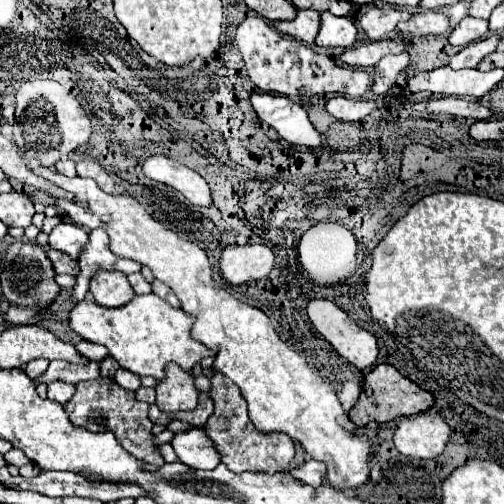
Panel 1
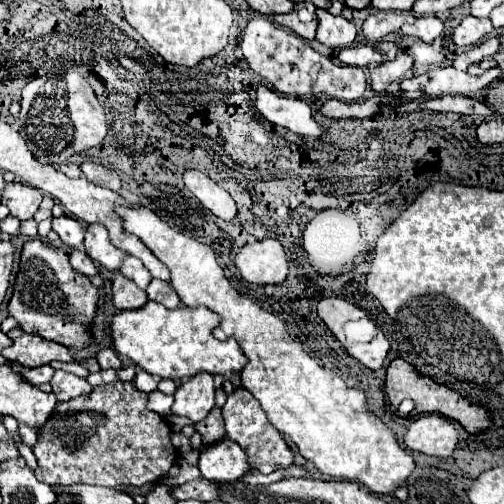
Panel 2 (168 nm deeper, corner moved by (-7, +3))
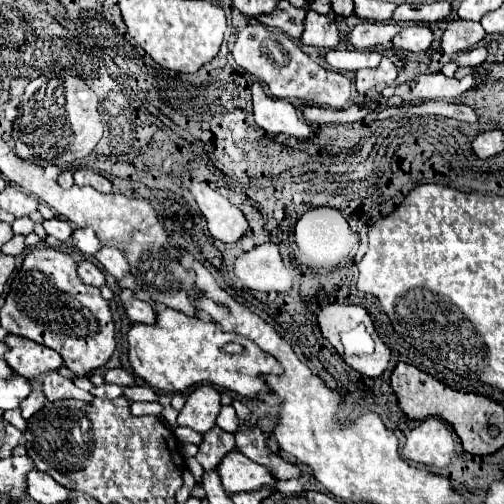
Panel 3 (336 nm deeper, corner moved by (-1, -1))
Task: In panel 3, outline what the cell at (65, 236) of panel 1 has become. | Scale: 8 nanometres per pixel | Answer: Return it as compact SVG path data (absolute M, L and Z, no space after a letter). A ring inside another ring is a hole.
M60 218L44 220L44 230L46 230L46 234L54 236L54 238L60 240L60 242L70 240L70 236L72 236L72 228L70 228L70 224L68 224L66 220L60 220Z

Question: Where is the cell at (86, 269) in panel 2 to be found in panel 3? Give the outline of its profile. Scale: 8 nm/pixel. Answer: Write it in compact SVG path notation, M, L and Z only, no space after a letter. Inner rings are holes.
M82 260L78 262L78 276L92 286L102 286L104 284L104 274L94 266L94 262L90 260Z

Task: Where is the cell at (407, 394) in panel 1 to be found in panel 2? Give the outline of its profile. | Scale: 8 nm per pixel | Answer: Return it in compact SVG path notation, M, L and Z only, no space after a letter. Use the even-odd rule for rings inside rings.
M396 358L390 362L388 372L386 372L386 396L390 398L390 410L398 412L398 406L404 398L412 398L416 402L416 408L412 412L412 416L420 416L426 412L438 412L450 420L456 420L458 424L462 424L462 428L474 436L486 432L492 426L492 414L484 408L478 406L466 398L462 398L456 390L450 390L448 386L442 386L438 382L434 382L428 376L420 376L414 366L410 366L408 362L404 362L402 358Z

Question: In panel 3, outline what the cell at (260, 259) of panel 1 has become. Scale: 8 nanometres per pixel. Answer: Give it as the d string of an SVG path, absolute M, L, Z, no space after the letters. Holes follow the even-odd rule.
M260 244L234 260L234 274L250 290L286 292L292 286L292 276L282 262L276 244Z

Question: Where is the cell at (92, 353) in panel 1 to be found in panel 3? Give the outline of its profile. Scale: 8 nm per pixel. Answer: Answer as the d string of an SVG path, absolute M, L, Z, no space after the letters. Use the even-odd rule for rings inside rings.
M108 368L104 372L104 382L118 384L118 386L132 386L134 378L124 368Z

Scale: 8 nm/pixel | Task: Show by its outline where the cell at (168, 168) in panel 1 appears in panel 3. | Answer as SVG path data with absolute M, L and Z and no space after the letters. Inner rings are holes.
M194 182L190 192L208 222L210 234L220 242L238 242L248 228L244 214L208 184Z

